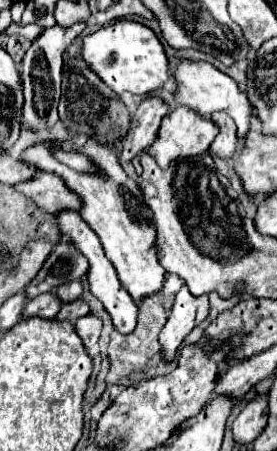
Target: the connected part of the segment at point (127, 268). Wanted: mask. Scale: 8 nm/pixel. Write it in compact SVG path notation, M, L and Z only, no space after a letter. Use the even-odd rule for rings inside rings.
M93 135L83 145L77 145L75 139L65 139L61 143L35 143L35 145L27 147L19 159L23 163L33 165L39 171L55 173L57 177L61 177L65 181L65 185L73 193L79 195L79 199L81 199L79 215L89 223L89 227L101 239L107 259L117 269L121 285L129 291L129 295L135 301L147 297L147 295L153 295L163 287L165 269L161 267L161 263L157 259L155 229L151 227L151 209L143 203L139 185L125 175L125 171L119 163L119 153L117 153L115 141L101 143ZM53 147L59 147L61 151L67 151L67 153L83 153L85 157L89 157L89 161L93 161L93 165L97 167L97 173L79 173L79 171L59 163L53 157L53 153L55 153Z

